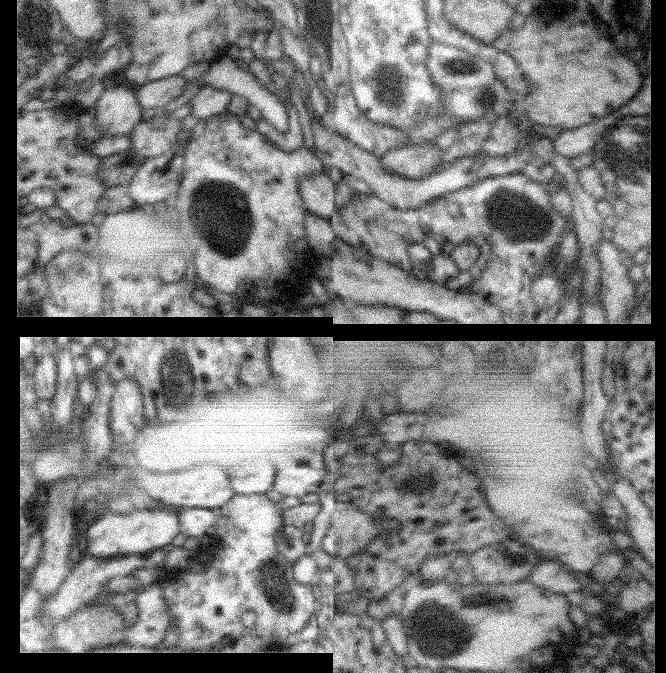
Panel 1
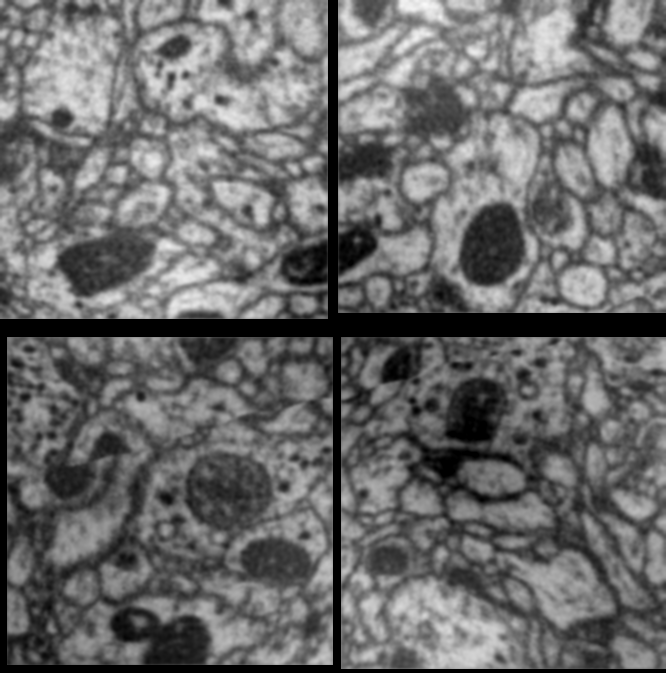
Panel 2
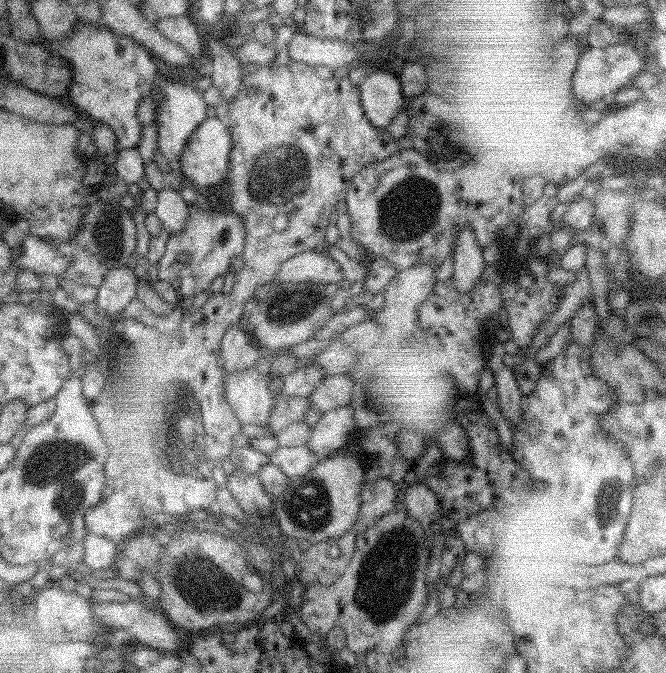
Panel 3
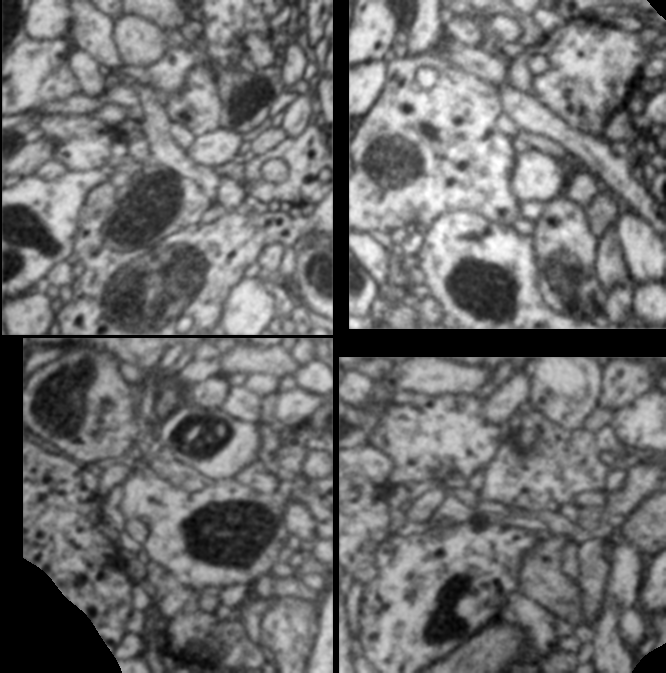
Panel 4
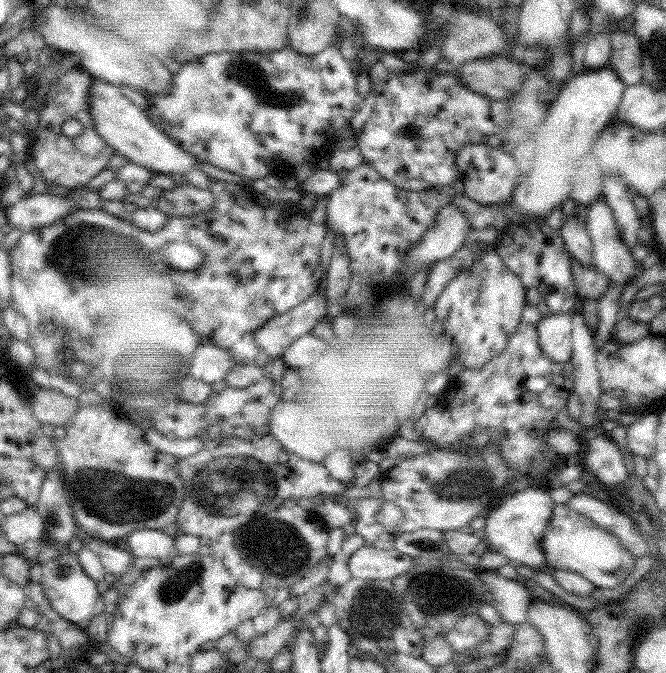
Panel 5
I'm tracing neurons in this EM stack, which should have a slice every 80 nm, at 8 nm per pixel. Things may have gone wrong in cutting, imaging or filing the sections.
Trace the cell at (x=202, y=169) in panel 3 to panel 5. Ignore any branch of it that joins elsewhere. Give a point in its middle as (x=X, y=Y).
(x=514, y=523)

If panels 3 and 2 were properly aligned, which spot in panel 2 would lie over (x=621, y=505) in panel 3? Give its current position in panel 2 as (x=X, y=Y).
(x=187, y=32)

